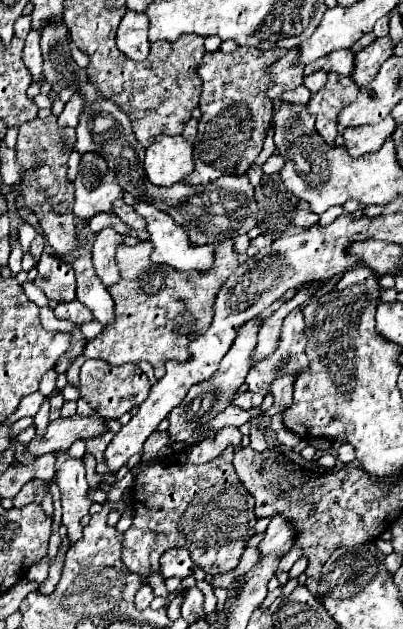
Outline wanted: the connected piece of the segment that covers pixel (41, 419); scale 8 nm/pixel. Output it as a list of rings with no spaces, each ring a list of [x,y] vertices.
[[[52,391],[52,395],[48,395],[46,399],[44,399],[44,403],[42,403],[42,407],[40,407],[40,411],[34,415],[34,423],[36,423],[36,435],[40,435],[44,429],[46,429],[46,425],[48,425],[48,411],[50,411],[50,399],[54,397],[54,395],[58,395],[58,391]]]

